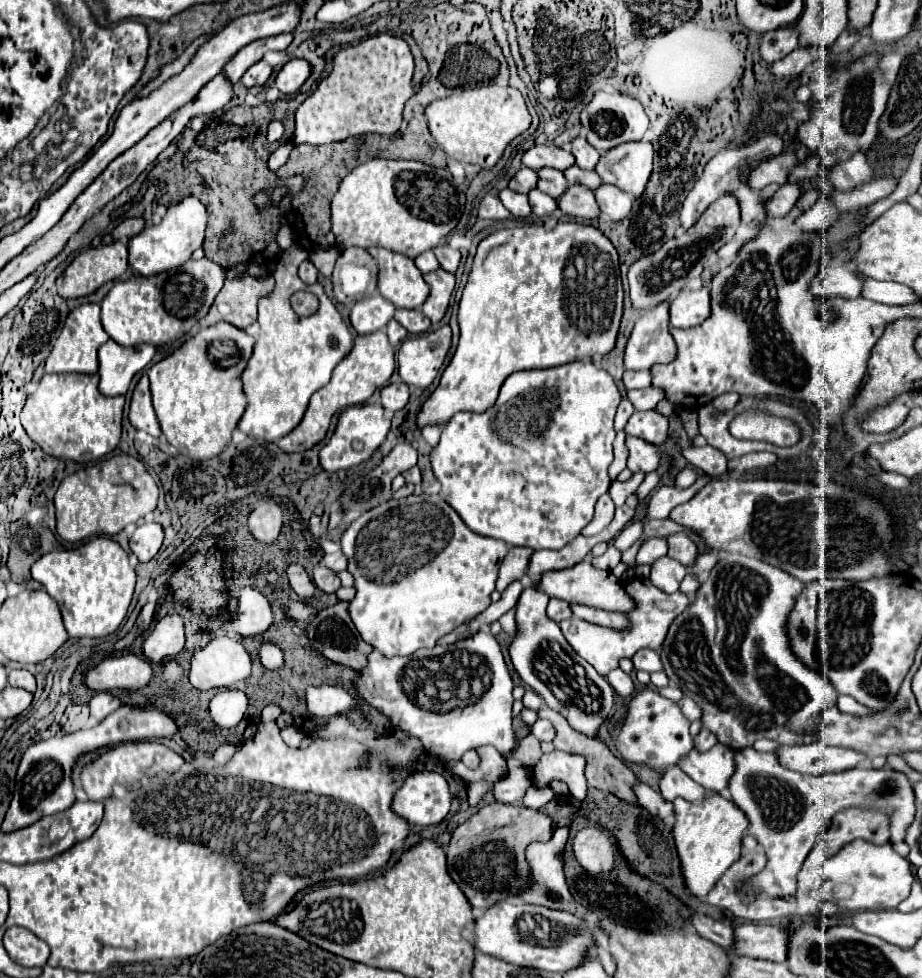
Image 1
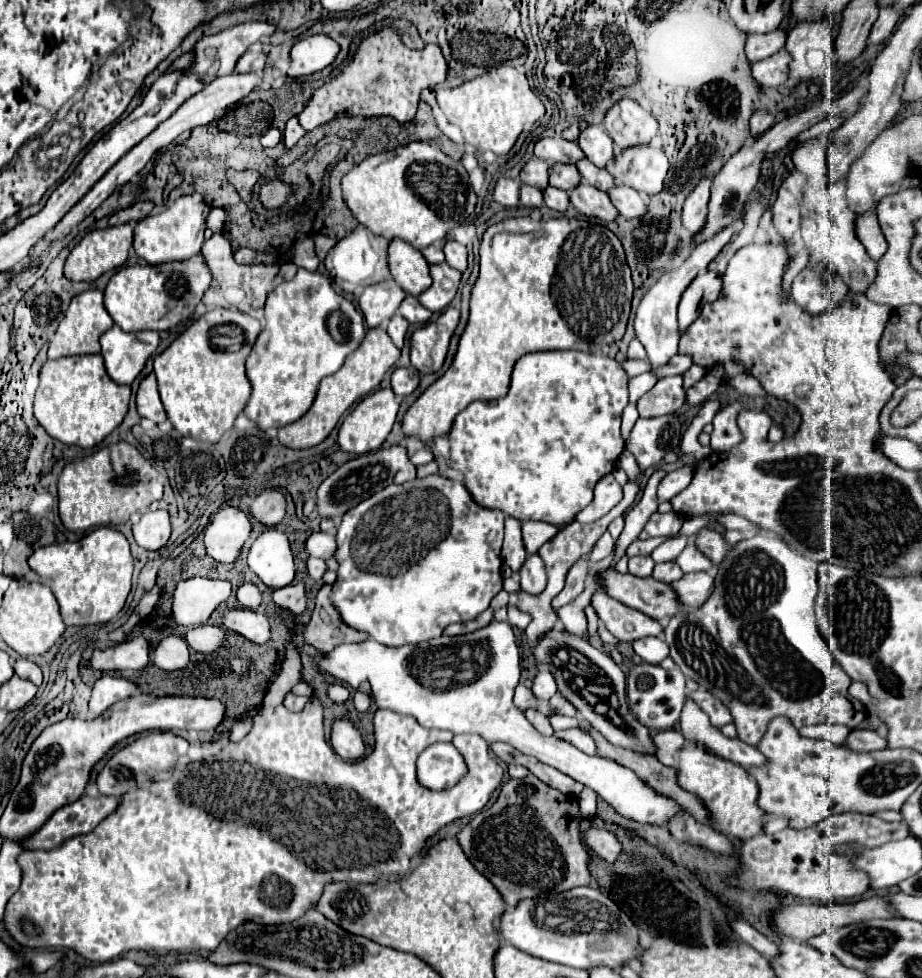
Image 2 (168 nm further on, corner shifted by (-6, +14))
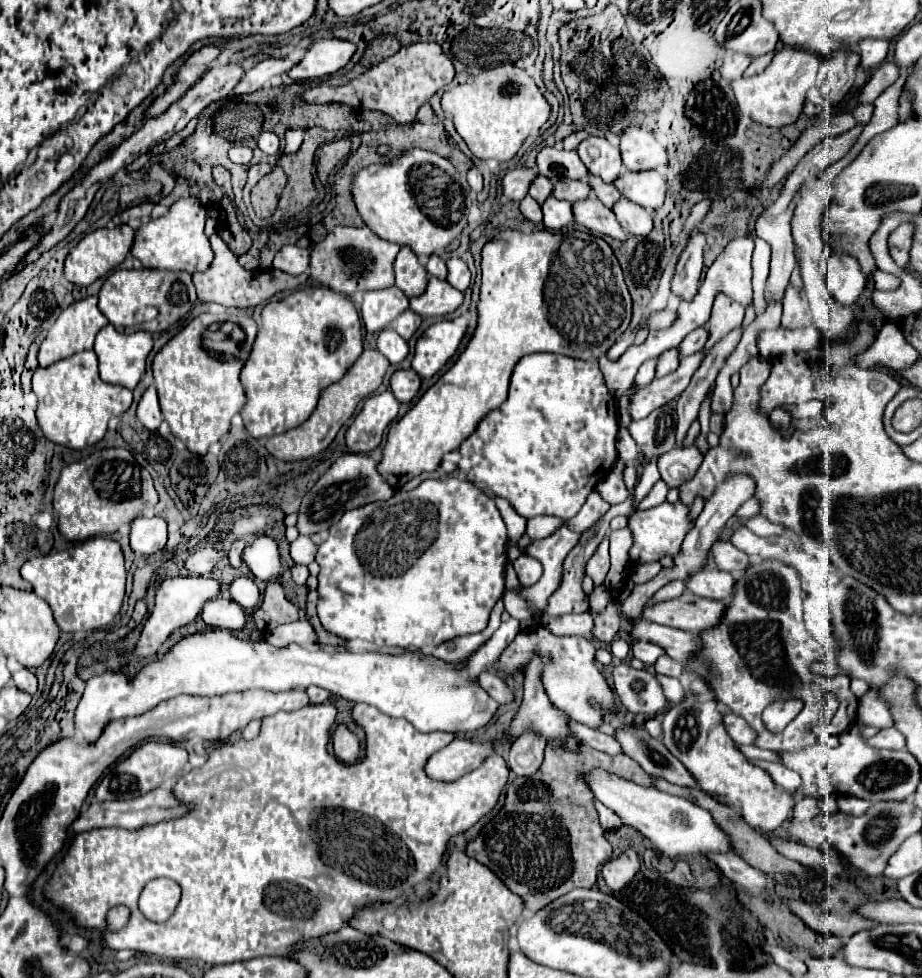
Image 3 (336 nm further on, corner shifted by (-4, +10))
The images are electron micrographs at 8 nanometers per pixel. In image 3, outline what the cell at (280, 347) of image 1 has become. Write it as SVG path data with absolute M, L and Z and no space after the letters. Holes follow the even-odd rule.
M306 286L302 290L290 292L290 296L286 296L280 302L270 302L262 310L262 324L260 324L252 354L240 374L240 382L246 390L248 402L238 414L232 416L231 427L222 436L223 440L230 432L244 430L265 448L266 440L270 436L282 434L306 422L316 408L324 382L332 384L340 380L344 372L348 372L348 368L358 360L360 354L362 354L362 322L350 298L344 298L342 294L336 294L328 288Z

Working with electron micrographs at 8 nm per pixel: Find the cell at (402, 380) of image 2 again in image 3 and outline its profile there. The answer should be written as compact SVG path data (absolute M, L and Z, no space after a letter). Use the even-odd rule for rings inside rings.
M396 370L390 378L390 390L400 402L410 402L420 390L420 376L414 370Z

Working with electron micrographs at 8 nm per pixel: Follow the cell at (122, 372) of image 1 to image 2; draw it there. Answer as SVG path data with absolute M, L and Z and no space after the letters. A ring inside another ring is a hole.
M114 324L100 336L108 376L116 384L132 384L150 354L158 348L158 342L158 332L124 332Z

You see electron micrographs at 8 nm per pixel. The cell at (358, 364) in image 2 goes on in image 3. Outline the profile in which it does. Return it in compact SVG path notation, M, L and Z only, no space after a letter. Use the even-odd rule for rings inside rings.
M364 350L362 356L352 364L352 368L344 374L344 378L336 384L330 384L328 388L322 390L320 394L320 400L318 400L318 406L316 410L312 412L312 416L300 424L298 428L294 430L288 430L284 434L278 434L278 436L270 436L266 440L266 450L276 458L276 460L284 460L284 462L294 462L294 460L304 460L304 458L312 458L316 456L318 452L326 450L332 440L336 438L338 430L348 422L348 418L354 414L356 406L368 398L380 384L382 384L382 378L388 370L390 362L380 356L378 350Z

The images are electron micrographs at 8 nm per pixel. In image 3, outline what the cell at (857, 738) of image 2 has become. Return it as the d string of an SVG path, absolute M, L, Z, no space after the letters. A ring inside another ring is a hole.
M896 728L880 730L876 736L872 736L868 740L868 744L872 744L874 748L888 748L888 750L904 750L906 748L906 740Z

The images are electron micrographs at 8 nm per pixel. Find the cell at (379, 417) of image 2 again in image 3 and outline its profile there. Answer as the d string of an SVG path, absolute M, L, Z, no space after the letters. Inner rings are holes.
M390 390L370 396L346 432L346 446L358 454L368 454L378 448L388 422L398 416L398 408L400 402Z

